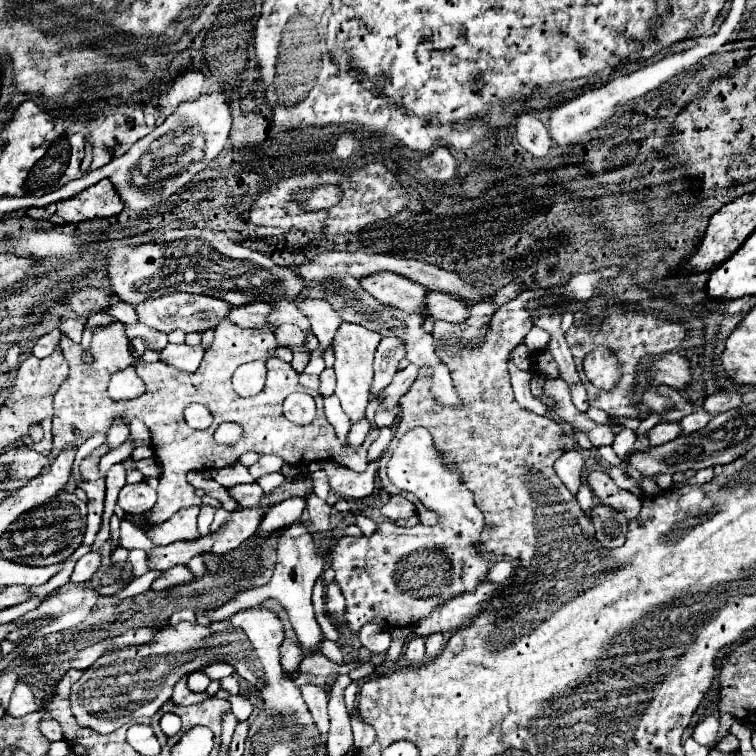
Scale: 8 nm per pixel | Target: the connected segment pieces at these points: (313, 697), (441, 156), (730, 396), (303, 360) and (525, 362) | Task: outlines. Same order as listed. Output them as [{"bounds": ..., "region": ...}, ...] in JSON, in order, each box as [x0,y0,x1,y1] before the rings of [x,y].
[{"bounds":[301,686,329,742],"region":[[[301,686],[303,692],[303,700],[309,706],[309,712],[315,720],[315,726],[319,728],[321,734],[321,742],[327,742],[327,734],[329,734],[329,716],[327,716],[327,692],[319,686]]]},{"bounds":[421,146,457,182],"region":[[[439,146],[437,150],[433,150],[429,156],[425,156],[421,160],[421,170],[431,178],[431,180],[437,180],[437,182],[447,182],[455,176],[455,168],[457,168],[457,162],[455,158],[451,156],[451,152],[443,146]]]},{"bounds":[703,390,741,416],"region":[[[721,390],[721,392],[715,392],[715,394],[705,398],[703,410],[709,412],[711,416],[717,416],[721,412],[729,412],[733,408],[739,408],[739,404],[741,404],[741,396],[737,392]]]},{"bounds":[291,350,309,373],"region":[[[292,350],[293,360],[291,365],[297,373],[302,373],[309,362],[309,354],[301,352],[300,350]]]},{"bounds":[511,342,532,371],"region":[[[521,342],[511,350],[511,362],[517,366],[519,370],[528,371],[532,362],[530,359],[529,348]]]}]

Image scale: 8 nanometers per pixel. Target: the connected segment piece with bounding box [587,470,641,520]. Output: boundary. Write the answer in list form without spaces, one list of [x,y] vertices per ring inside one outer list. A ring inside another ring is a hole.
[[[593,470],[587,476],[587,484],[591,486],[593,494],[599,498],[601,504],[621,512],[625,518],[635,518],[641,510],[641,500],[629,492],[619,488],[603,470]]]

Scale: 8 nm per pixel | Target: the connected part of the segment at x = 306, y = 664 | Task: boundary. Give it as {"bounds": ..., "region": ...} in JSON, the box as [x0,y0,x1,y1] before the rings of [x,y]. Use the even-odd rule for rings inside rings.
{"bounds":[300,653,362,676],"region":[[[322,653],[307,656],[305,659],[300,665],[301,672],[321,676],[329,676],[331,674],[349,674],[352,670],[358,668],[362,664],[359,658],[355,658],[351,663],[339,665],[330,661]]]}

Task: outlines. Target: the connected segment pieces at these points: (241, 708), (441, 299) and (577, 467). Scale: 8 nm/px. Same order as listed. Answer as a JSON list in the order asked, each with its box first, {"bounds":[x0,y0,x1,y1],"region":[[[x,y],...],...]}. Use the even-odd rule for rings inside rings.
[{"bounds":[229,694,253,720],"region":[[[235,694],[235,696],[229,698],[229,702],[231,702],[233,714],[235,714],[237,720],[247,720],[247,718],[251,716],[251,708],[253,708],[253,704],[251,704],[247,698],[241,698],[241,696]]]},{"bounds":[427,292,469,324],"region":[[[429,292],[427,296],[427,312],[431,312],[431,318],[445,320],[451,324],[465,324],[469,318],[469,306],[463,300],[457,300],[447,294]]]},{"bounds":[555,450,583,494],"region":[[[569,450],[555,462],[555,472],[571,494],[577,494],[581,486],[581,470],[583,470],[583,456],[579,450]]]}]

